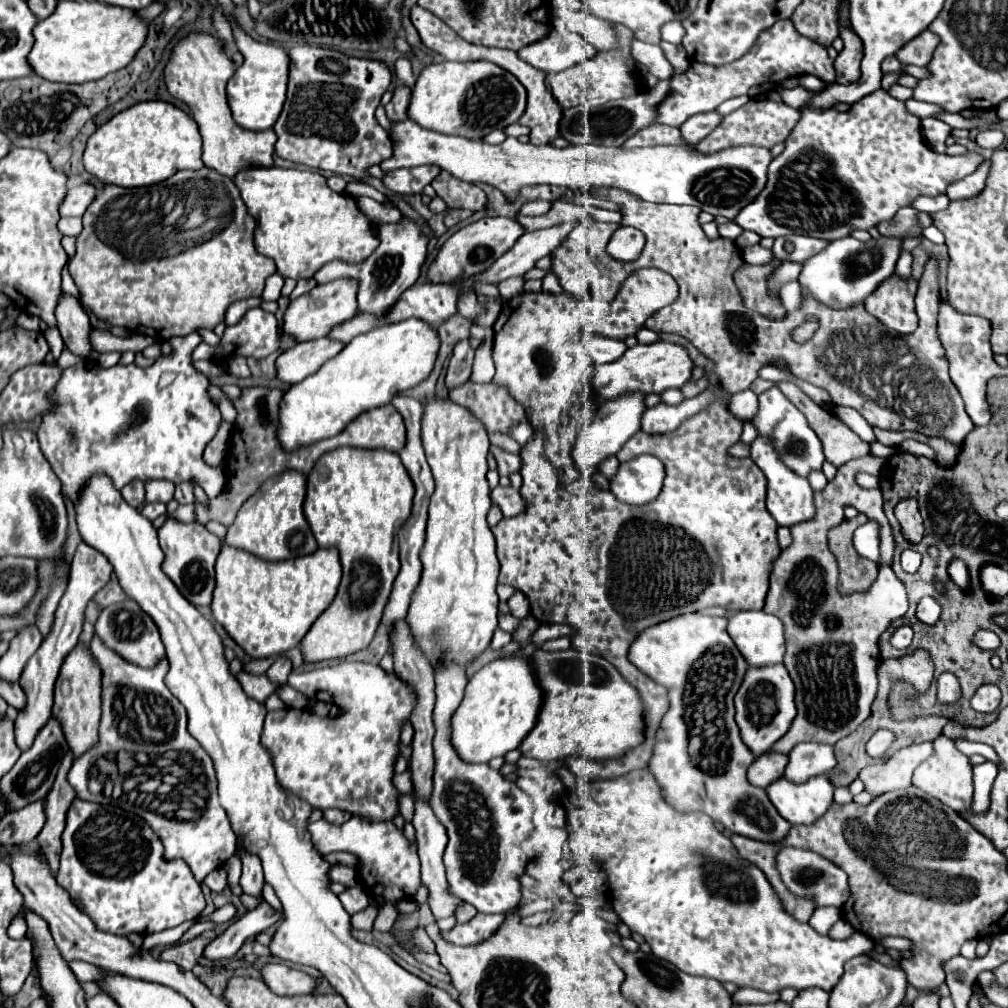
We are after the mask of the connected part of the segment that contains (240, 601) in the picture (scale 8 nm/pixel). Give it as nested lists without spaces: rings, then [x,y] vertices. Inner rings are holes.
[[[222,546],[216,560],[216,588],[212,600],[212,614],[226,628],[226,632],[236,640],[236,644],[242,646],[244,652],[250,654],[252,658],[278,656],[300,644],[300,640],[306,636],[306,632],[316,622],[316,618],[334,600],[340,578],[342,578],[342,566],[336,548],[318,548],[316,552],[300,558],[266,562],[240,548]]]

